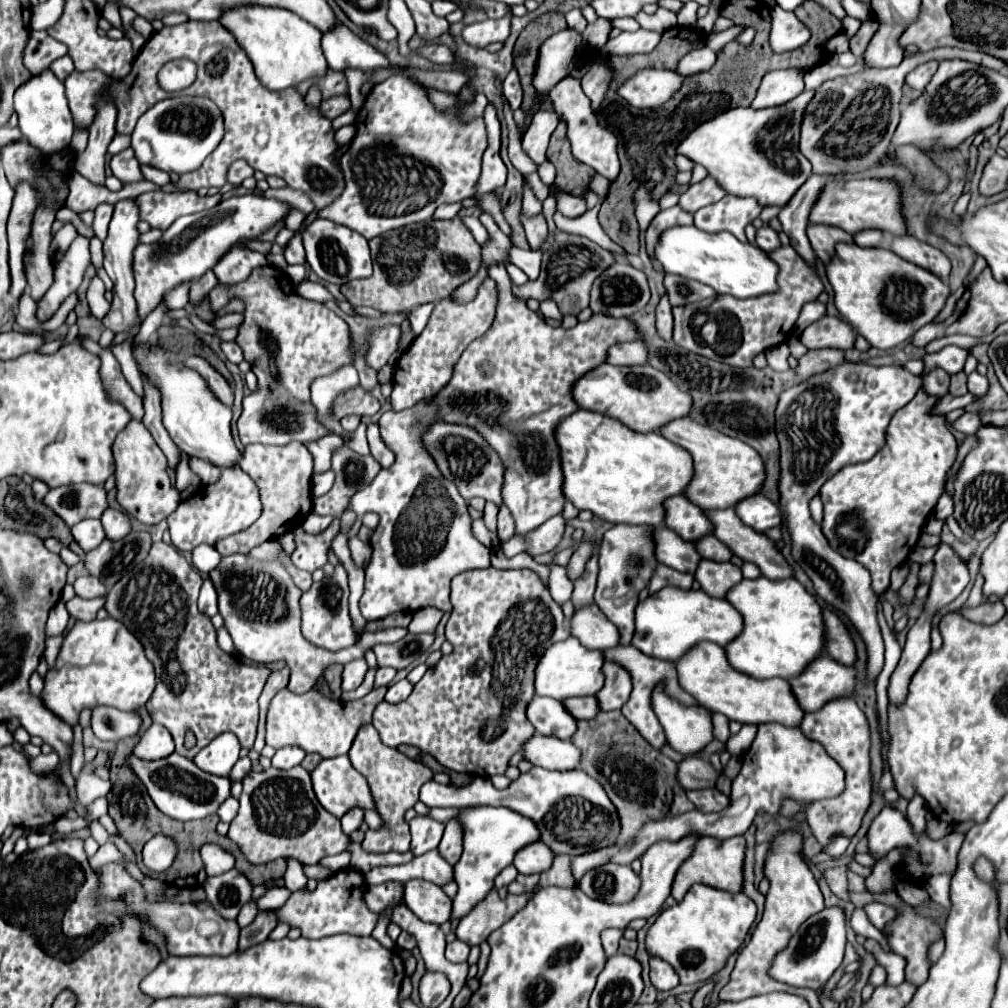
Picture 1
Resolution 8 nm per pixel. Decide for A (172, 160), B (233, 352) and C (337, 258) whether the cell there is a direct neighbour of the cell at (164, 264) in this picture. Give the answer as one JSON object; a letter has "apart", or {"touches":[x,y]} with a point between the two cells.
{"A":"apart","B":"apart","C":"apart"}

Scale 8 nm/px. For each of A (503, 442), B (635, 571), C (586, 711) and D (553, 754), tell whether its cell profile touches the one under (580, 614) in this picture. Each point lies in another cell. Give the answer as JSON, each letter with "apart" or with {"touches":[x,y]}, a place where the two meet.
{"A":"apart","B":{"touches":[610,621]},"C":"apart","D":"apart"}

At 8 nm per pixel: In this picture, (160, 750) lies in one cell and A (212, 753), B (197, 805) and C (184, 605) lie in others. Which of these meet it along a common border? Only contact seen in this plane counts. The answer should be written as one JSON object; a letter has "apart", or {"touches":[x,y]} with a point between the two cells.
{"A":"apart","B":{"touches":[152,760]},"C":{"touches":[168,731]}}

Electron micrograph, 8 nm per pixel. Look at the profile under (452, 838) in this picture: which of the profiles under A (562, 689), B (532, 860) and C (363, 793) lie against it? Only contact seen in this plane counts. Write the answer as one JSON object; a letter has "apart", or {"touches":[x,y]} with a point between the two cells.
{"A":"apart","B":"apart","C":"apart"}

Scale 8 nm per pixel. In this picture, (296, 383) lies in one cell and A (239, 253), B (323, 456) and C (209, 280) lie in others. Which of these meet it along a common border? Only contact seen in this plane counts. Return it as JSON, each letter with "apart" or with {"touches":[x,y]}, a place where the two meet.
{"A":{"touches":[243,279]},"B":{"touches":[317,439]},"C":{"touches":[211,290]}}

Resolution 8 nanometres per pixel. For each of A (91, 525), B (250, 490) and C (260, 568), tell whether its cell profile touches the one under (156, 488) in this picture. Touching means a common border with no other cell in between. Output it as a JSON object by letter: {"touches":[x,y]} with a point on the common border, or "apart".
{"A":"apart","B":{"touches":[173,511]},"C":"apart"}

